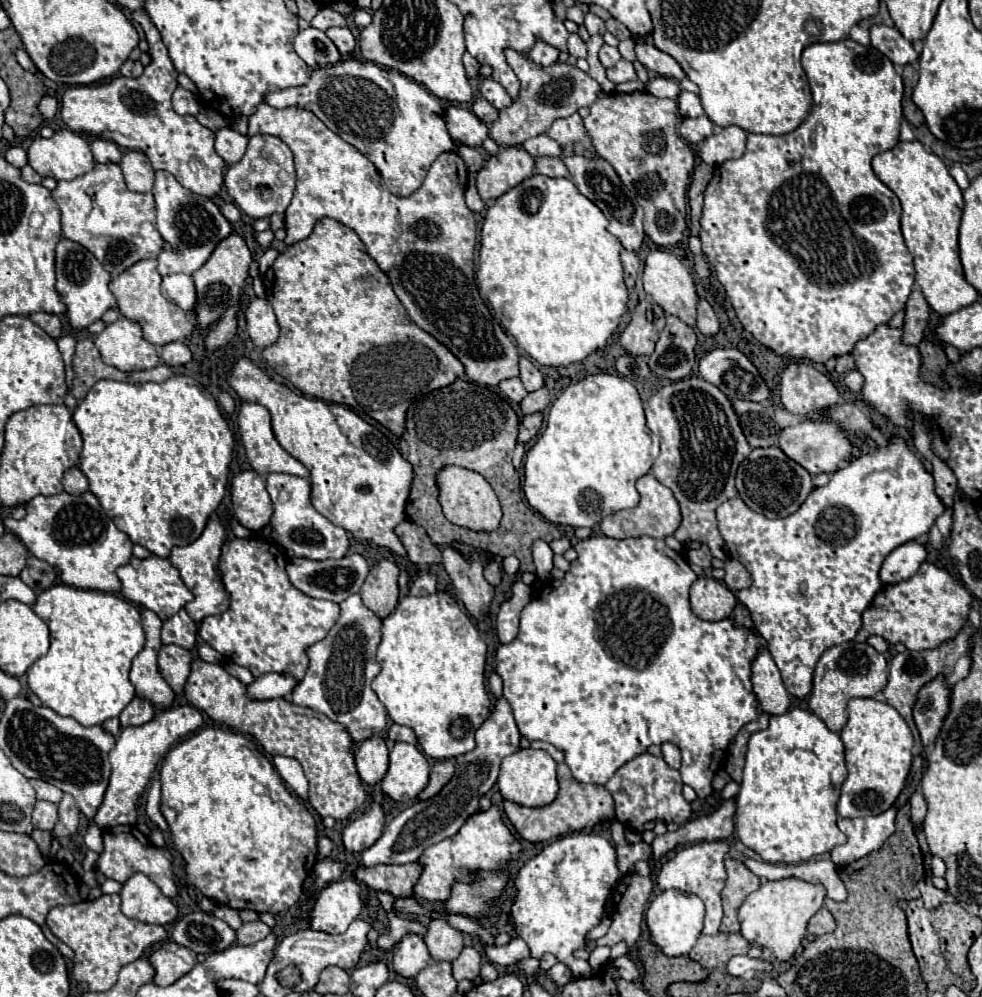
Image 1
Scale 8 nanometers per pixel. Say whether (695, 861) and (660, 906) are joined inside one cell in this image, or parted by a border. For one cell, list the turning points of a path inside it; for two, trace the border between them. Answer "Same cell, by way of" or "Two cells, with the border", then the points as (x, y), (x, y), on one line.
Two cells, with the border (663, 891), (679, 890), (695, 894), (702, 900), (705, 906), (705, 916), (701, 935)

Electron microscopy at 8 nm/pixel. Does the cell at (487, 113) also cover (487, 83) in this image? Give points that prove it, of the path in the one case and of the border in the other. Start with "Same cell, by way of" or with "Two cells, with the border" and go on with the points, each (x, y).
Two cells, with the border (478, 95), (488, 100), (488, 102), (490, 102), (490, 104), (493, 104), (494, 108), (497, 108), (499, 111)

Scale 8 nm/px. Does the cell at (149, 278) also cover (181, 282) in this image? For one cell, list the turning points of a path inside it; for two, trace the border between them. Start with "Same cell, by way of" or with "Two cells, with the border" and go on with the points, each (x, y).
Two cells, with the border (162, 277), (161, 289), (163, 295), (168, 300), (171, 300), (176, 306), (179, 306), (191, 318), (191, 321), (194, 322)

